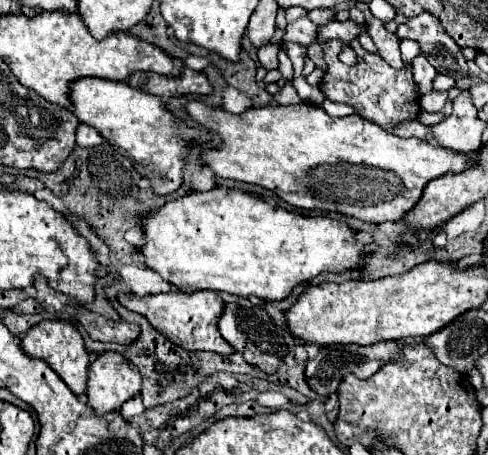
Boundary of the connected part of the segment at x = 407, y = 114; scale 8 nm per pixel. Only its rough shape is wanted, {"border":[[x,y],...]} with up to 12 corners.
{"border":[[359,40],[357,64],[323,44],[325,98],[391,130],[419,114],[413,70],[393,70]]}

